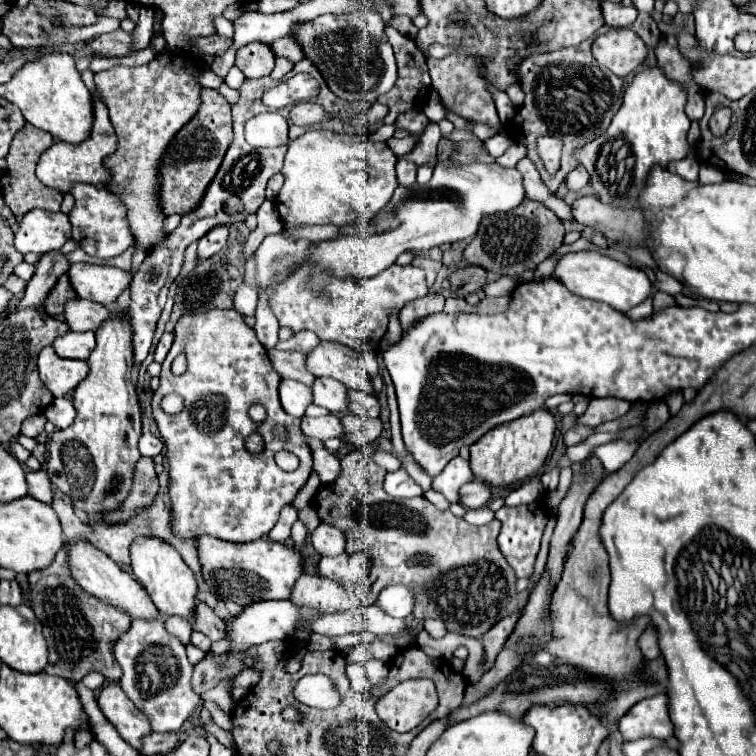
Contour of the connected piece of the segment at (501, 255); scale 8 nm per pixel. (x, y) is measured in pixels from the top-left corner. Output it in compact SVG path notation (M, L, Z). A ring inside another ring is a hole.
M523 200L509 214L519 216L519 218L505 218L503 212L497 216L485 216L481 220L481 228L477 236L465 248L465 258L489 272L517 276L523 270L537 268L537 264L549 258L563 244L565 228L561 220L541 202Z

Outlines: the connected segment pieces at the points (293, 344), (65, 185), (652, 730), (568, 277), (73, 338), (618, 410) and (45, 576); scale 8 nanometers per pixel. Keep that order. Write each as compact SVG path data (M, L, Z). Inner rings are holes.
M297 332L289 340L279 340L277 348L279 350L297 350L297 352L307 354L309 350L313 350L317 346L317 342L319 342L319 338L313 332Z
M85 70L81 74L81 78L93 96L93 128L91 128L89 140L83 140L81 144L65 144L65 140L55 140L55 144L51 144L51 148L47 148L41 154L41 160L37 162L37 178L43 184L47 184L49 188L55 188L63 194L69 192L69 186L73 182L87 182L87 184L95 184L95 186L101 186L103 182L107 182L109 172L103 168L103 158L107 154L115 152L115 148L117 148L117 138L115 138L113 126L111 126L109 116L107 116L107 106L95 96L93 72Z
M655 694L639 700L621 720L619 732L625 740L637 738L659 738L665 740L673 734L673 724L667 712L667 696Z
M571 252L571 254L565 254L555 268L555 276L573 294L605 302L619 312L627 312L633 306L637 306L637 304L641 304L641 302L645 302L647 298L653 296L653 284L643 270L631 268L631 266L627 266L623 262L617 262L617 260L611 260L611 258L607 258L599 252Z
M67 332L53 342L55 352L61 358L81 358L87 360L91 354L91 332Z
M591 398L589 408L585 410L583 416L577 418L577 422L595 428L597 424L621 418L629 408L631 408L631 402L621 398Z
M61 550L49 568L41 572L29 572L31 608L43 624L43 634L49 646L49 662L45 672L63 676L69 680L81 680L87 672L97 670L107 680L119 682L121 666L113 658L113 640L121 630L127 630L131 620L119 608L89 596L73 578L67 566L67 552Z

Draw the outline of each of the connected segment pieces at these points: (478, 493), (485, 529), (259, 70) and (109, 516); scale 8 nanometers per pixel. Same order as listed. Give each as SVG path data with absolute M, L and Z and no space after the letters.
M471 480L469 484L461 486L461 496L459 502L465 508L481 508L491 500L491 490L487 484L479 482L479 480Z
M379 446L355 448L341 458L341 474L335 478L335 482L321 486L317 496L313 496L311 506L317 510L319 520L325 524L333 524L345 534L349 542L349 554L361 550L371 554L373 566L367 578L369 588L365 588L371 594L371 604L375 602L377 594L383 588L391 584L405 584L415 596L413 616L417 620L439 618L445 622L447 630L451 632L461 632L473 638L485 634L493 624L497 624L497 620L509 616L517 608L517 594L515 594L517 578L497 548L501 522L491 520L485 526L473 526L463 518L453 516L449 510L445 512L437 510L427 498L399 500L389 496L383 490L383 480L387 470L371 460L371 456L377 450L381 448Z
M251 42L237 50L235 66L245 74L245 78L263 78L269 76L273 70L275 54L269 46L261 42Z
M141 458L135 466L135 478L133 478L133 488L127 496L127 500L123 502L121 508L105 512L103 520L105 522L119 522L119 520L127 520L135 508L145 506L153 500L153 496L157 494L159 484L157 484L157 474L155 474L155 464L151 458Z

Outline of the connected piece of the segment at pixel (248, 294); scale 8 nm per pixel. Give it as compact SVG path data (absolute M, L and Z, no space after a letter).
M241 284L233 296L233 310L237 310L243 316L253 316L257 308L257 290Z

